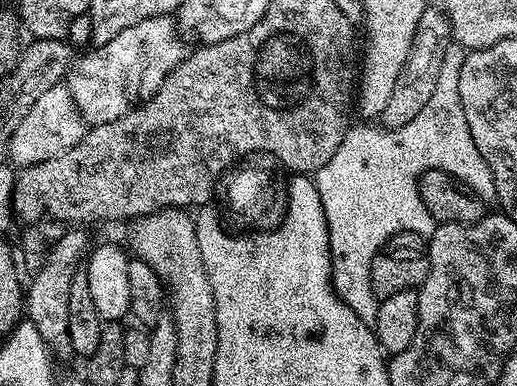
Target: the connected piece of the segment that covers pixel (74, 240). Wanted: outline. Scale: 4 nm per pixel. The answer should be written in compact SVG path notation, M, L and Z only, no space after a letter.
M66 228L63 239L50 245L45 262L30 276L33 278L27 281L27 288L23 293L24 316L35 327L35 331L39 331L39 335L43 335L43 343L58 362L74 356L71 347L71 331L67 327L67 306L71 295L71 279L75 279L79 266L86 260L91 249L89 237L81 229L84 228Z

